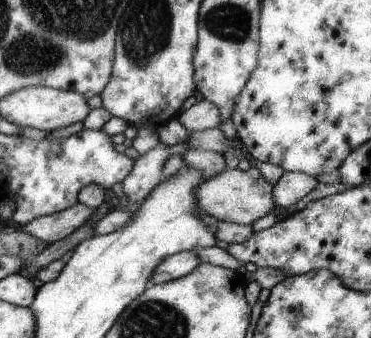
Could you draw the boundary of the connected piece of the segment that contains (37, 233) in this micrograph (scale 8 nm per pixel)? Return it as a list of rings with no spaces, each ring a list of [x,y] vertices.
[[[76,202],[64,210],[42,215],[22,226],[16,226],[16,229],[50,244],[62,240],[72,231],[84,225],[95,214],[97,208]]]

